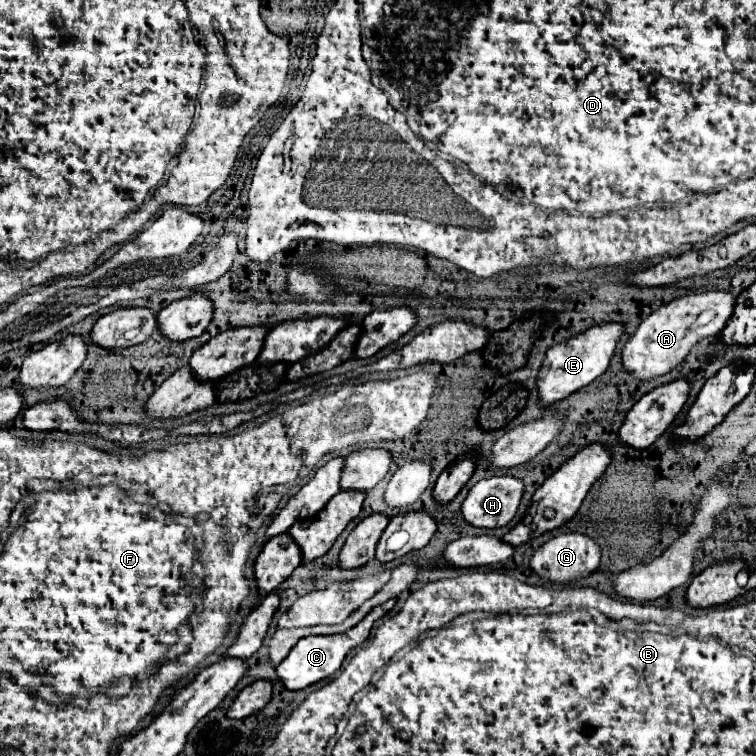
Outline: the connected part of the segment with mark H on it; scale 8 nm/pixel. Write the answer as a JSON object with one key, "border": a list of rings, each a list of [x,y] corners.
{"border":[[[492,476],[476,482],[464,504],[464,518],[480,528],[506,526],[522,500],[524,482],[514,476]]]}

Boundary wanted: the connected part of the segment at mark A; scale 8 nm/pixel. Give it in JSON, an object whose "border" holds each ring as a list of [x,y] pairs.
{"border":[[[706,290],[676,298],[642,320],[642,324],[622,350],[622,364],[640,380],[652,380],[654,376],[662,376],[670,372],[676,364],[680,364],[698,340],[722,332],[732,312],[734,296],[726,290]]]}

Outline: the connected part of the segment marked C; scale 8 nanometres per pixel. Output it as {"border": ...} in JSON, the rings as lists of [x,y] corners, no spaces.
{"border":[[[396,598],[372,608],[352,630],[344,632],[344,634],[332,634],[332,636],[306,636],[304,640],[298,640],[298,644],[292,648],[292,652],[276,666],[276,672],[278,672],[278,678],[284,682],[284,686],[288,690],[300,690],[300,688],[306,688],[318,680],[324,680],[328,676],[332,676],[340,666],[342,666],[342,660],[346,658],[346,654],[360,646],[368,634],[370,634],[370,628],[376,620],[380,620],[384,614],[388,614],[396,604]]]}

